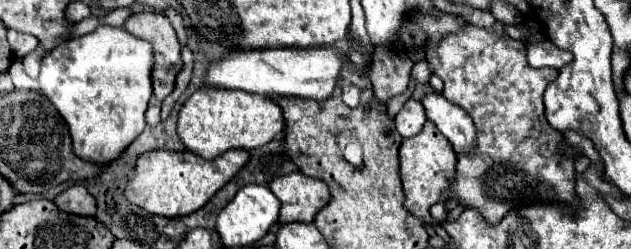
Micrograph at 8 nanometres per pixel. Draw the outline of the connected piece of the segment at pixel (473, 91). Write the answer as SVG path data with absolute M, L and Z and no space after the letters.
M465 23L457 33L445 35L439 41L439 47L431 47L427 53L427 63L433 73L437 73L445 85L443 95L463 107L477 129L475 149L467 151L467 155L457 155L457 171L455 181L445 191L445 201L455 199L463 207L471 207L483 215L485 223L499 223L507 211L519 205L533 203L549 203L549 205L565 205L571 209L579 207L579 199L575 193L575 159L583 153L569 145L567 139L555 131L545 115L543 115L543 91L547 83L555 75L557 69L533 69L527 65L527 45L523 41L515 41L505 33L495 33L493 29L481 29L473 23Z

